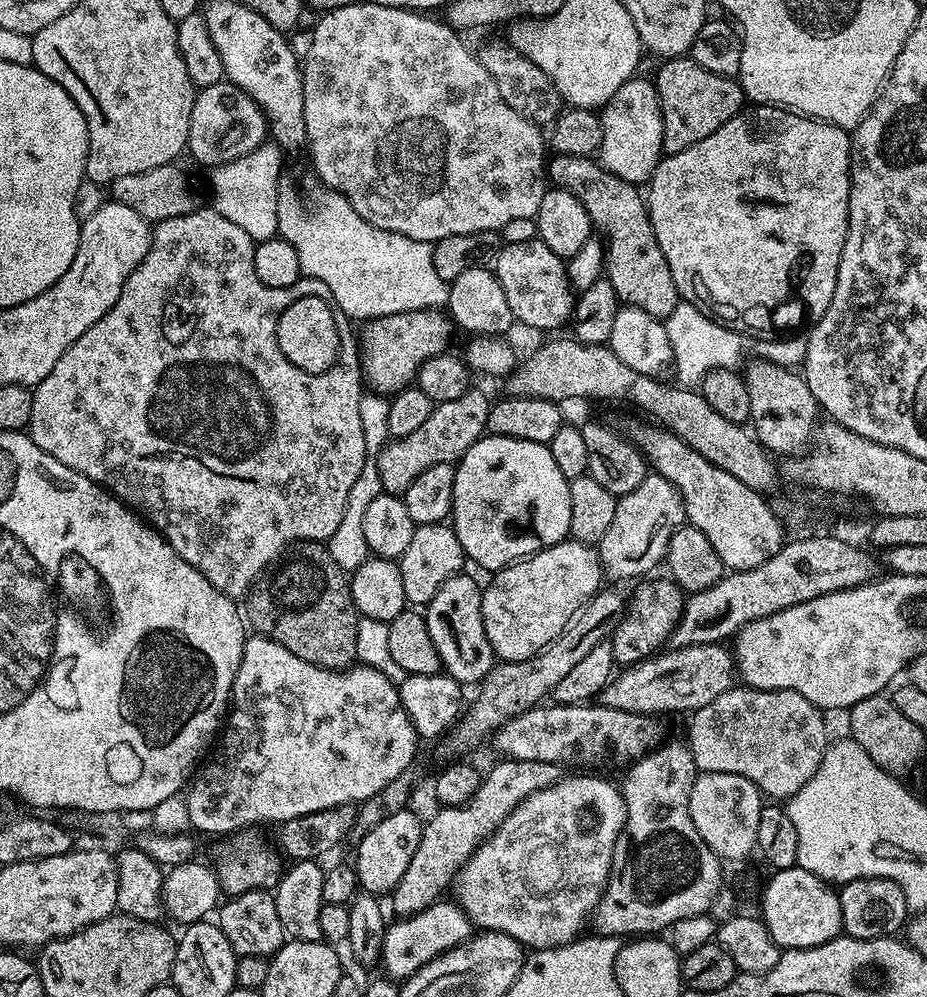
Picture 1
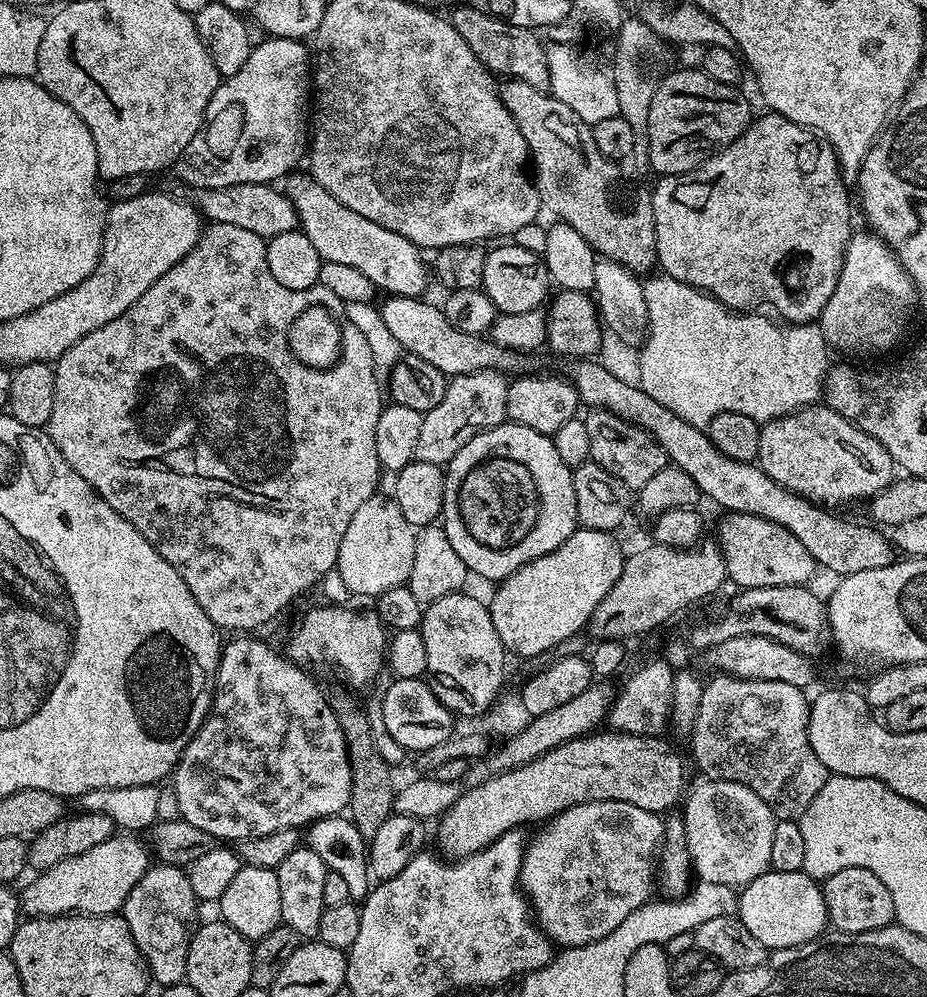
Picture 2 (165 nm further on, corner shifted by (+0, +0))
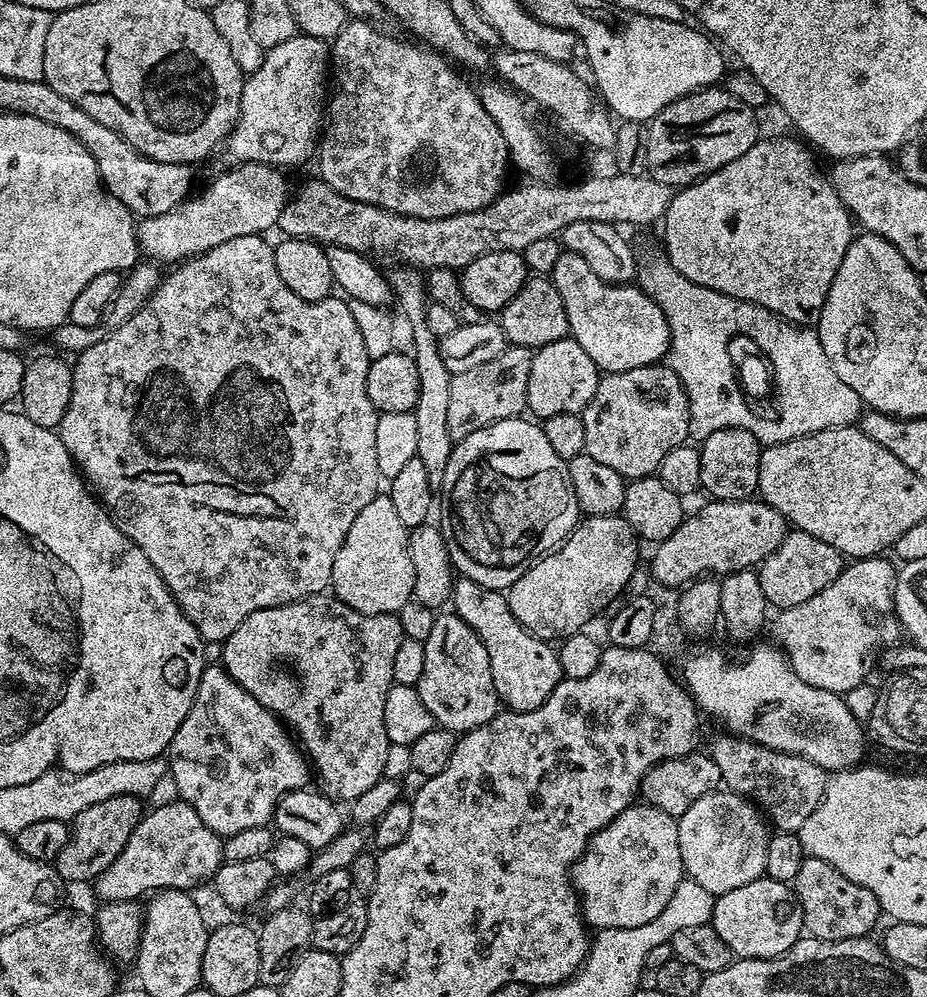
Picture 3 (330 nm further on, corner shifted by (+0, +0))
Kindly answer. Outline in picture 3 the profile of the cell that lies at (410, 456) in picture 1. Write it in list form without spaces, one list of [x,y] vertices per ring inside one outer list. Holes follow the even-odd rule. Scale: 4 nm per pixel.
[[[508,346],[502,354],[498,354],[498,358],[490,358],[490,362],[474,366],[474,370],[453,376],[446,422],[446,426],[450,426],[453,441],[466,438],[474,434],[474,430],[482,430],[494,422],[515,420],[527,409],[526,382],[530,382],[532,353],[533,349],[530,348]]]

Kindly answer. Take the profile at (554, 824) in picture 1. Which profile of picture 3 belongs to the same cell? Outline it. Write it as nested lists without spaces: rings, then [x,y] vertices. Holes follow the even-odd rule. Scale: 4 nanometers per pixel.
[[[637,802],[622,810],[614,822],[592,836],[587,850],[580,855],[580,861],[572,867],[572,885],[580,897],[580,910],[589,929],[643,926],[666,910],[666,902],[670,902],[674,890],[678,890],[678,882],[686,876],[676,822],[677,817],[653,808],[647,802]]]

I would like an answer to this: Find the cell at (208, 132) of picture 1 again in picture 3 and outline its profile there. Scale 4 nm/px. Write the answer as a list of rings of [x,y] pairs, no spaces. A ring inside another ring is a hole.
[[[299,33],[265,51],[263,64],[245,79],[239,117],[229,132],[226,149],[237,163],[268,164],[288,170],[315,153],[326,118],[331,51],[325,40]]]

